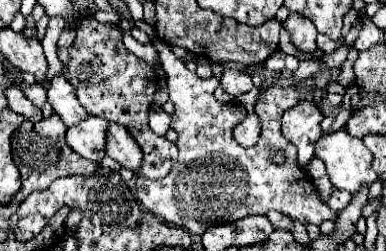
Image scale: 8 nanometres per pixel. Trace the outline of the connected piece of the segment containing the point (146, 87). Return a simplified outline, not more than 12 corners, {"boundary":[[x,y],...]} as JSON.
{"boundary":[[75,20],[59,50],[89,114],[123,124],[141,146],[137,176],[163,178],[177,146],[153,134],[153,68],[117,26]]}

